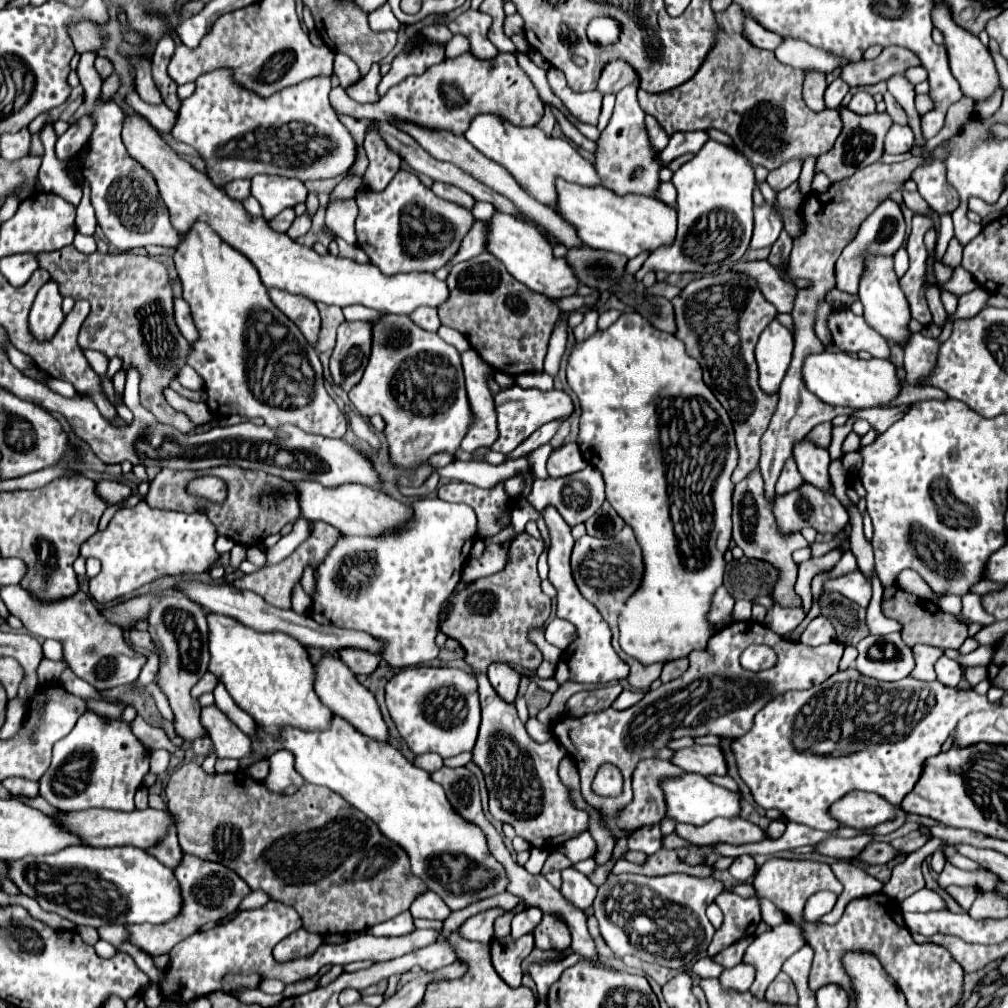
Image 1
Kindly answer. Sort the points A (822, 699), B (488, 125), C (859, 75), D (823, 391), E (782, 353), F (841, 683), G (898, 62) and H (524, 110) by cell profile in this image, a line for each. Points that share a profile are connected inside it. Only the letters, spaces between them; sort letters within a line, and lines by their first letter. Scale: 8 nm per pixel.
A F
B
C G
D
E
H

